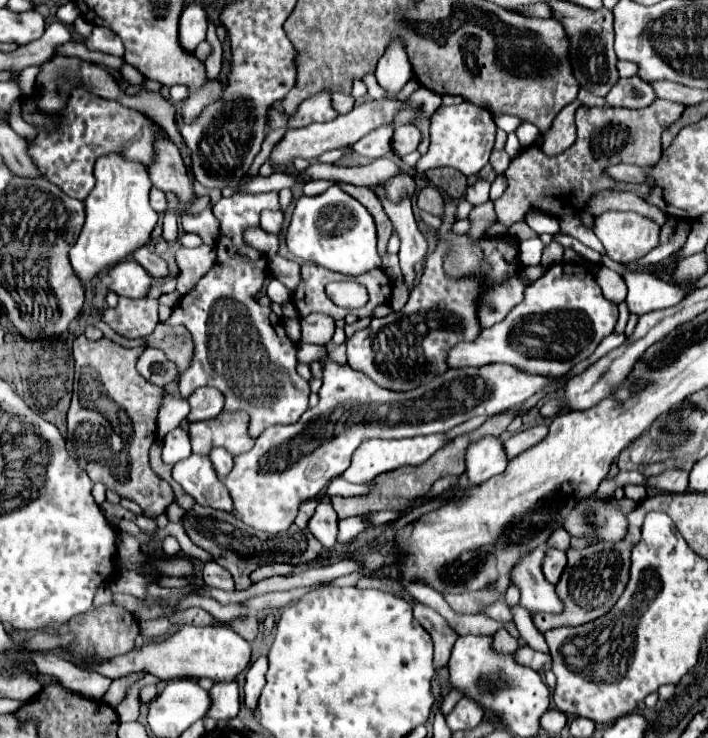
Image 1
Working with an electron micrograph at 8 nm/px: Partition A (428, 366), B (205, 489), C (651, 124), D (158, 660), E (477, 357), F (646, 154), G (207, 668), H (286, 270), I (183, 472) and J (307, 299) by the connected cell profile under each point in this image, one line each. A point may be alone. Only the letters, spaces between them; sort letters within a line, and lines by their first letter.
A
B I
C F
D G
E
H
J

